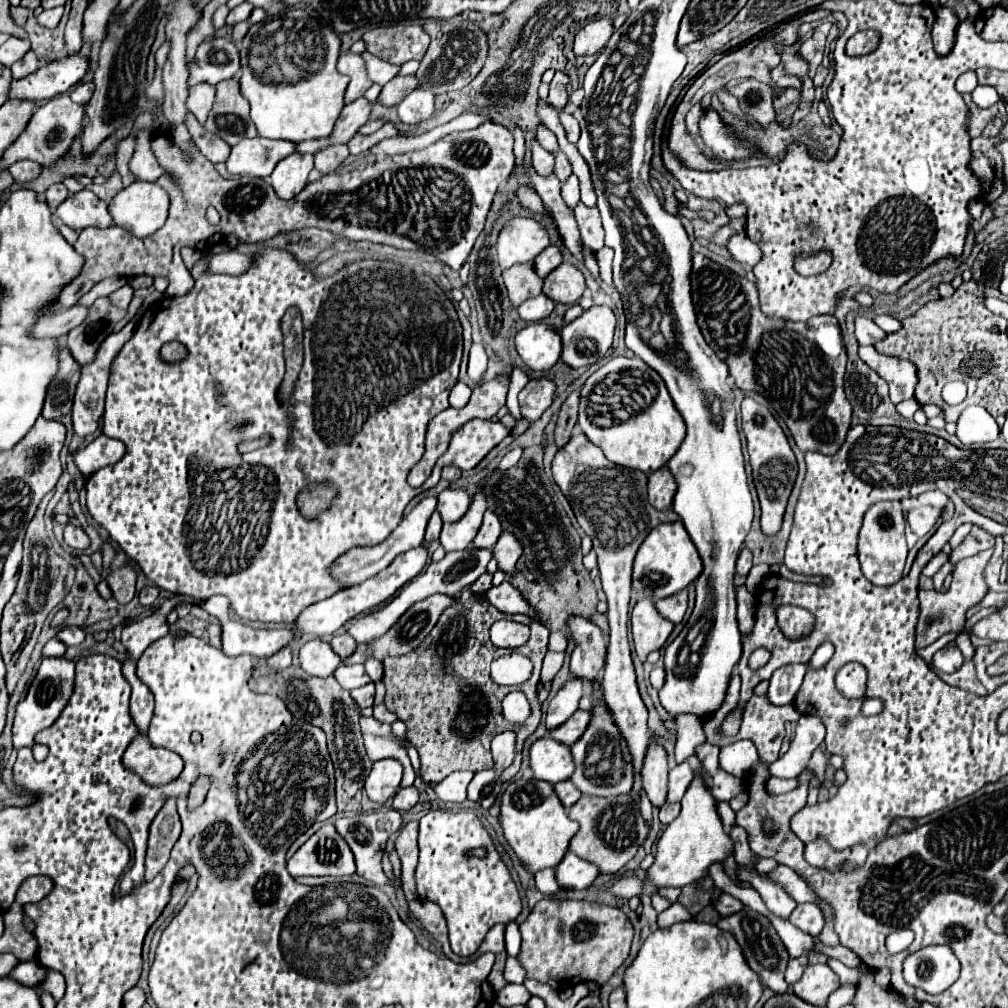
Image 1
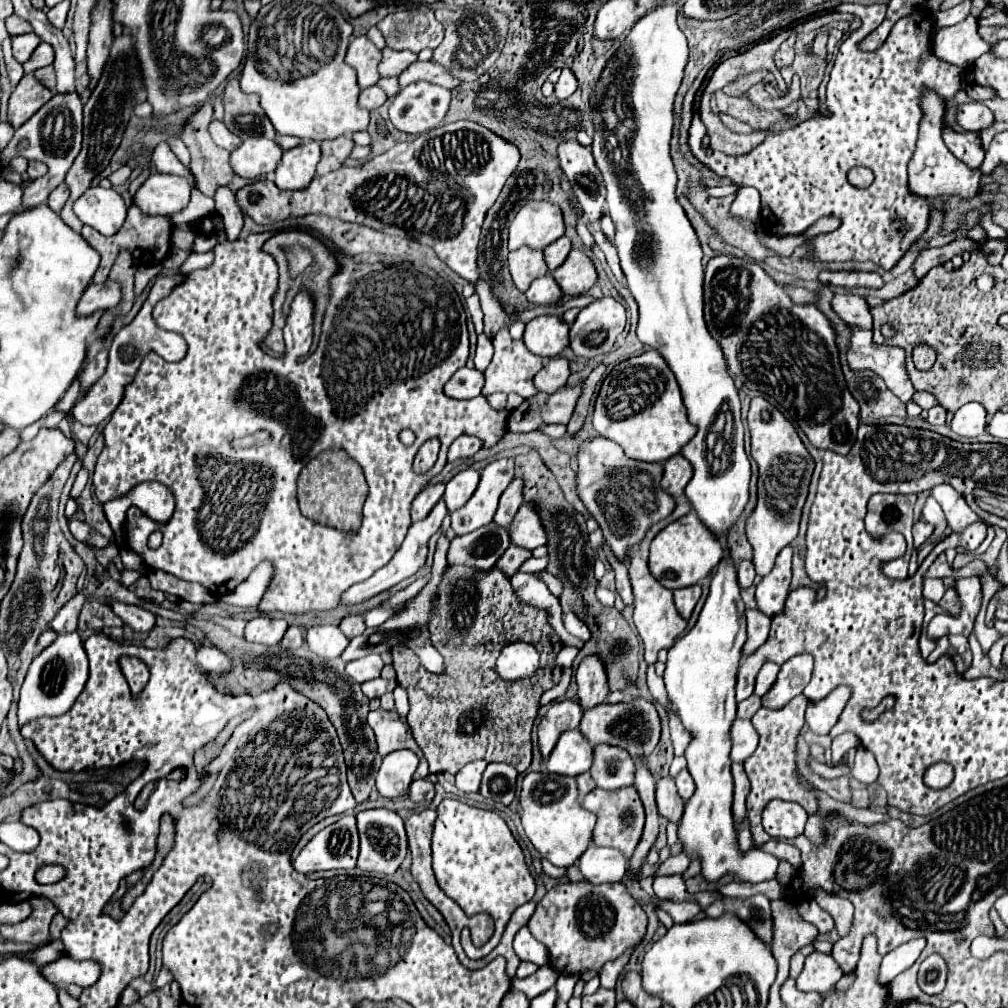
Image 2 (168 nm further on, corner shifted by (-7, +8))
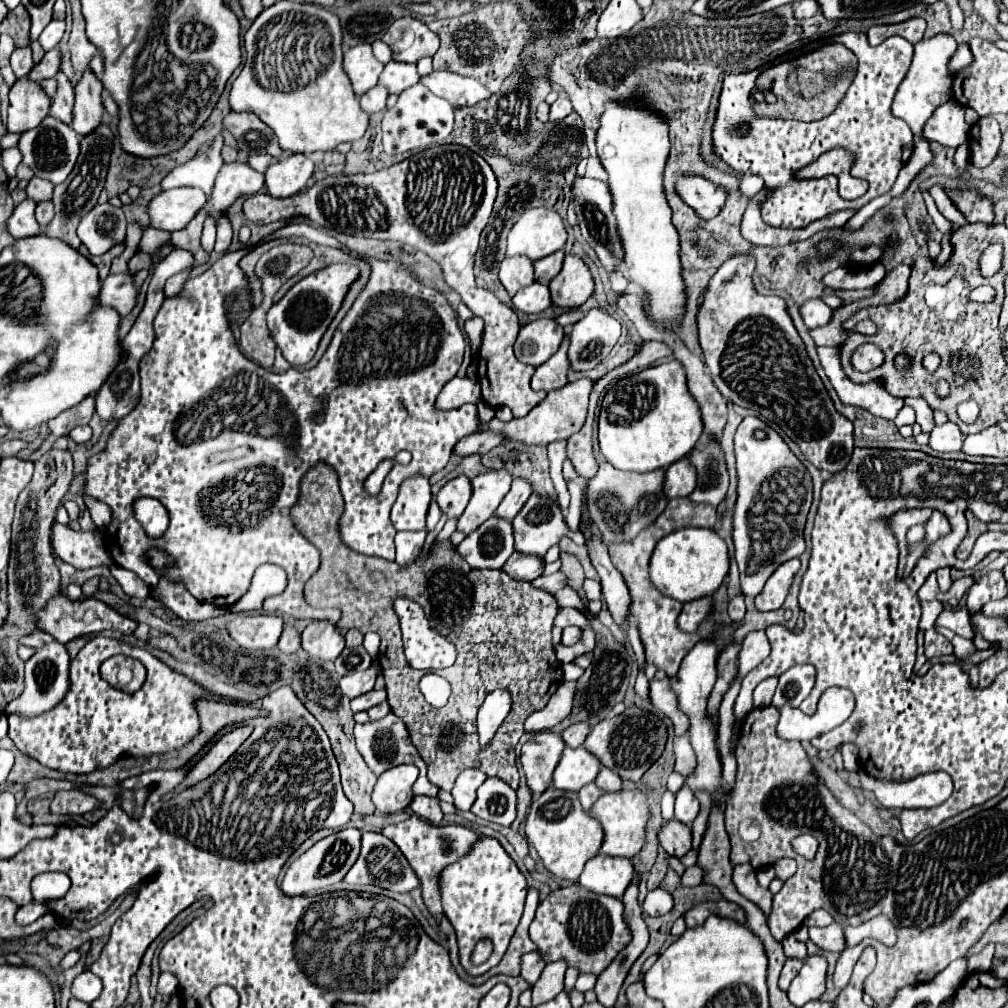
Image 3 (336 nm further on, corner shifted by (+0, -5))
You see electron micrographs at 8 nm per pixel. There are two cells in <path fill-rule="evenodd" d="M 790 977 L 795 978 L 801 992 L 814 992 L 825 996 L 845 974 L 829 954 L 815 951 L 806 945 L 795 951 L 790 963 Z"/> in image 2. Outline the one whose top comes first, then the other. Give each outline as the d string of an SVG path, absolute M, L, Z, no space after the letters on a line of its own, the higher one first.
M813 945L803 946L803 948L799 948L799 950L795 951L795 954L792 955L790 963L790 977L798 978L798 976L800 976L801 971L804 968L806 957L814 951Z
M814 951L806 957L804 968L800 976L795 978L795 983L801 992L814 992L825 996L833 991L844 974L831 955Z

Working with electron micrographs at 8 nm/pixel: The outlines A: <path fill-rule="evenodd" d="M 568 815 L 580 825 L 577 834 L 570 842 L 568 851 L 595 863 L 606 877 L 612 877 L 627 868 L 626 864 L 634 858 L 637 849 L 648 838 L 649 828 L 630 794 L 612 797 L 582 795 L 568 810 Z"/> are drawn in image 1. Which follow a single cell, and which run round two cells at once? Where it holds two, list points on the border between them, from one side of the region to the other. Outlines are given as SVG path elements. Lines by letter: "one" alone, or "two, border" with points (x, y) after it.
A: one

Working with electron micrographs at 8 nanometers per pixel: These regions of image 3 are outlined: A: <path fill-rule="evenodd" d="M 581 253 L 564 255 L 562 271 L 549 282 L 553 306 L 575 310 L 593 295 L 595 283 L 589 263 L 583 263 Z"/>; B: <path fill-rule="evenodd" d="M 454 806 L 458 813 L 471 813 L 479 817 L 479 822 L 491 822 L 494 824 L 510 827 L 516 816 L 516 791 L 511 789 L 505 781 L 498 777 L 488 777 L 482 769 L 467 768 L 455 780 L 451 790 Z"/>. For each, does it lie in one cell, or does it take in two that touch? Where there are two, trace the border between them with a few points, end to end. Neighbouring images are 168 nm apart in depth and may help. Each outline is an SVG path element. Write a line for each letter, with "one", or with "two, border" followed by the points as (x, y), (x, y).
A: one
B: two, border (488, 777), (476, 790), (476, 796), (470, 806), (470, 812)

